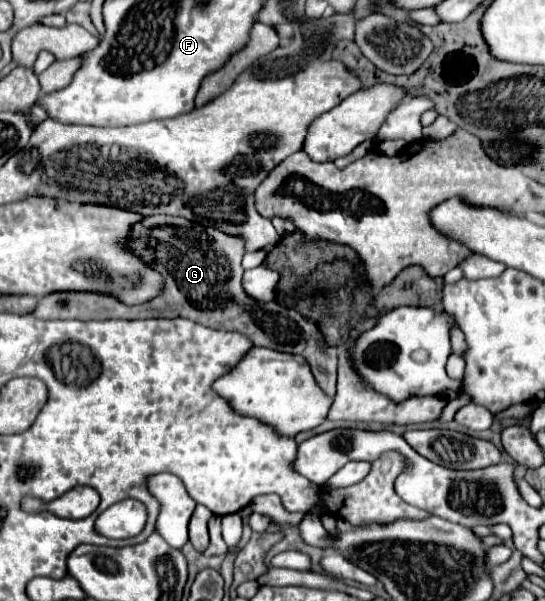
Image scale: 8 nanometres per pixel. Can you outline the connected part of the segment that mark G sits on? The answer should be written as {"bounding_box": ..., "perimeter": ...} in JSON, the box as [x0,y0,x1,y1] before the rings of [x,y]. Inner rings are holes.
{"bounding_box":[30,215,336,397],"perimeter":[[[150,215],[144,217],[142,221],[134,223],[130,229],[130,237],[124,241],[126,251],[130,251],[134,257],[142,259],[148,263],[150,269],[160,273],[164,277],[164,287],[158,297],[144,305],[124,305],[118,297],[98,293],[98,291],[62,291],[62,293],[48,293],[44,295],[34,311],[30,315],[38,319],[144,319],[144,317],[184,317],[196,323],[202,323],[210,329],[220,329],[220,331],[236,331],[246,335],[252,345],[256,347],[268,347],[276,349],[282,353],[292,353],[292,355],[302,355],[306,363],[312,369],[312,375],[322,391],[326,395],[334,397],[336,393],[336,347],[326,347],[322,343],[322,335],[314,323],[306,321],[296,313],[294,309],[286,309],[278,303],[254,303],[244,291],[242,291],[242,239],[234,239],[230,235],[222,235],[222,231],[212,231],[210,227],[202,227],[198,223],[192,223],[184,217],[172,217],[172,215]]]}

